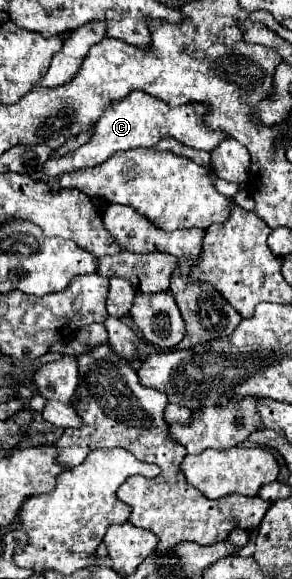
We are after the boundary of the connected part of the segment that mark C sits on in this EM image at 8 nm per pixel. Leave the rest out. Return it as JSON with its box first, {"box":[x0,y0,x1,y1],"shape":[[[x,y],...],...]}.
{"box":[39,92,227,192],"shape":[[[133,92],[103,112],[103,116],[93,126],[93,136],[87,144],[79,146],[77,150],[73,150],[65,156],[49,158],[43,166],[39,180],[43,180],[47,186],[51,186],[51,192],[59,192],[61,190],[61,186],[59,186],[59,174],[61,172],[77,172],[77,170],[87,168],[87,166],[103,164],[115,152],[125,152],[125,150],[133,150],[133,148],[151,148],[153,144],[157,144],[157,140],[165,138],[165,136],[173,136],[187,146],[211,152],[227,136],[223,132],[211,130],[203,124],[203,116],[208,110],[209,106],[206,104],[193,103],[183,104],[183,106],[169,106],[167,102],[153,98],[145,92]]]}

